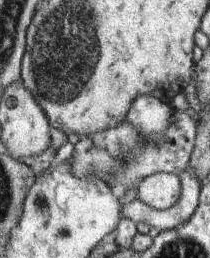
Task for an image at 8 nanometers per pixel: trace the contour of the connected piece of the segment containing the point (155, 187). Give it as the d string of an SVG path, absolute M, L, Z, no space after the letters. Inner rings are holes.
M156 172L141 179L136 185L136 199L152 209L168 209L176 203L181 192L179 176Z

